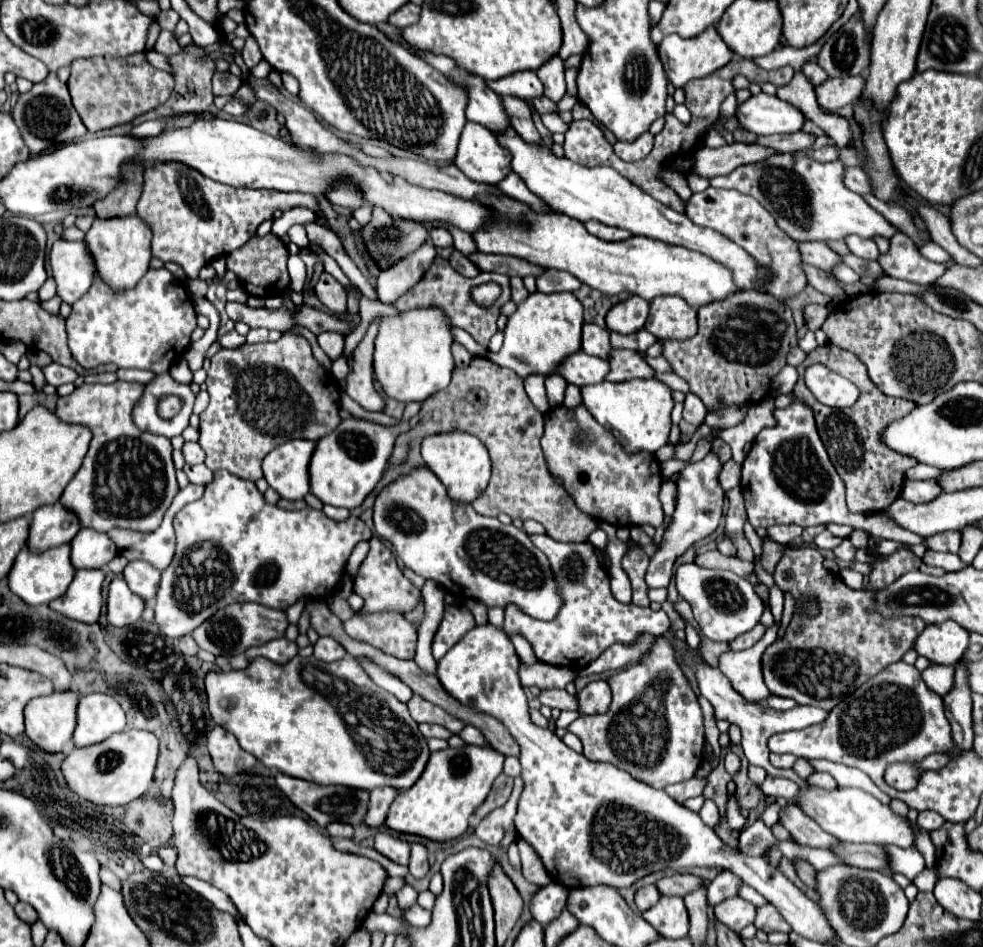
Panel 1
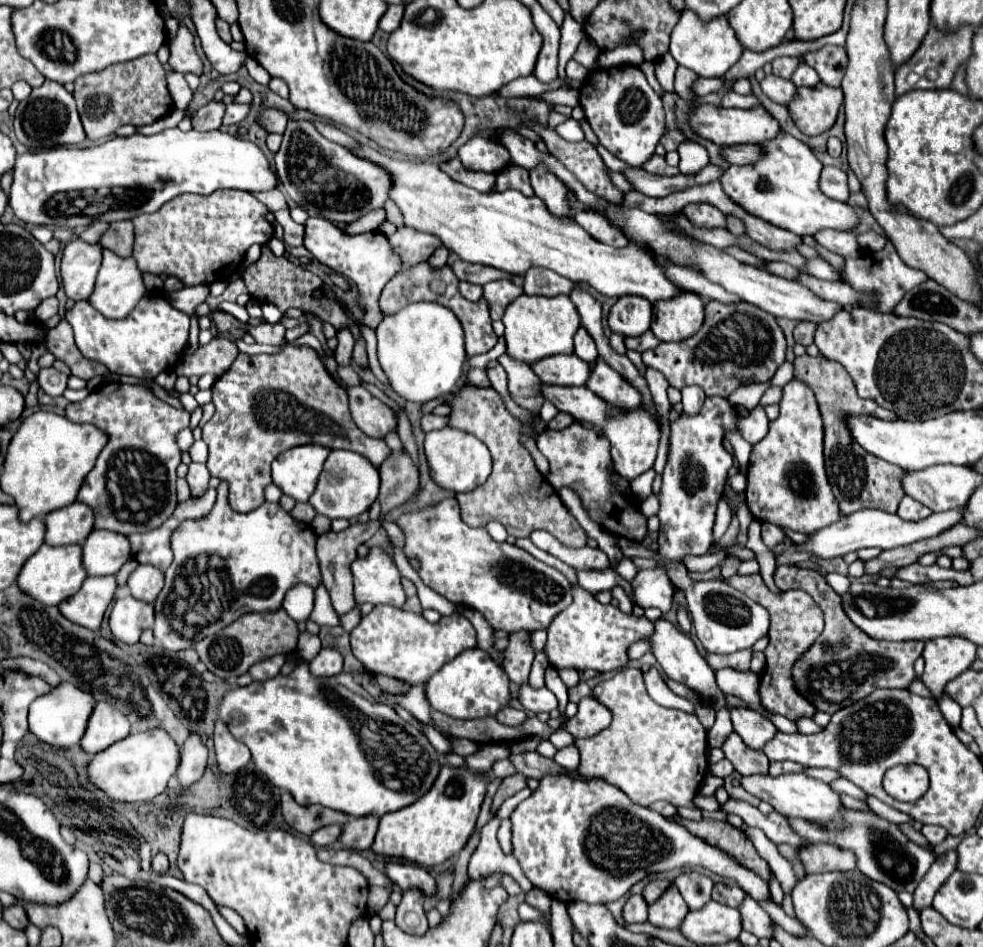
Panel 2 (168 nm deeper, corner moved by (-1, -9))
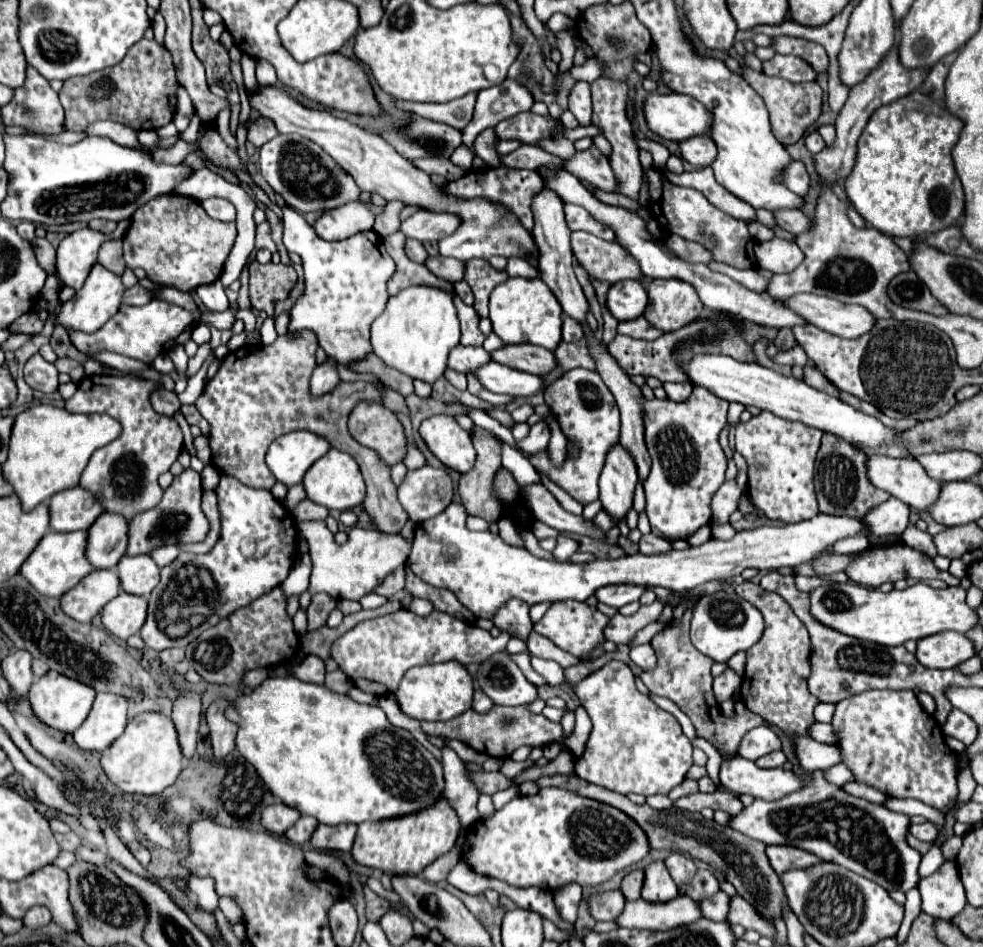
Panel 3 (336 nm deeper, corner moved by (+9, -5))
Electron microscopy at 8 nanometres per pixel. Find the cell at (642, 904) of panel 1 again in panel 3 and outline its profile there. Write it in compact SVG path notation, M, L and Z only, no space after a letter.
M607 891L597 897L591 897L589 909L597 921L615 921L619 917L619 913L623 913L625 903L627 903L627 899L623 897L623 893Z

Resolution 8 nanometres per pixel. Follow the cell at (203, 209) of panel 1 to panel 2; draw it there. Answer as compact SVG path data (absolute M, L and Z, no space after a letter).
M217 189L211 195L179 195L157 213L133 219L133 259L141 271L153 275L175 275L187 287L227 281L243 263L251 245L265 245L273 227L263 219L267 207L251 193L239 189Z

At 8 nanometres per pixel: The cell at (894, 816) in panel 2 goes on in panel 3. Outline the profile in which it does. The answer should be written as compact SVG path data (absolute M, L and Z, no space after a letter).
M887 799L883 805L895 813L903 813L909 817L911 815L923 815L927 821L935 823L939 829L945 823L945 817L941 813L935 813L935 809L931 809L929 805L923 805L921 801L915 801L915 799Z

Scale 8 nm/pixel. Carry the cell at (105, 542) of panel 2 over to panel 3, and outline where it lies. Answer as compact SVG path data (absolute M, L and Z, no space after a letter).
M101 513L87 529L87 559L95 569L113 569L125 555L127 521L115 513Z

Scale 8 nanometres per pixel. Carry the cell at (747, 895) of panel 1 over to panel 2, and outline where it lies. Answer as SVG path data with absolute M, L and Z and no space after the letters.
M715 883L713 887L713 901L719 901L729 907L739 907L745 897L745 891L739 885L731 883Z

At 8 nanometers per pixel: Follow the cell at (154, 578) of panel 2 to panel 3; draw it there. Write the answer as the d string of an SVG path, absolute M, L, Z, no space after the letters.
M147 555L123 557L117 565L117 575L123 591L143 597L147 597L159 583L159 567Z

